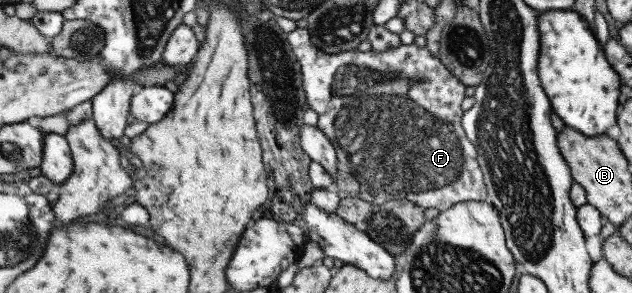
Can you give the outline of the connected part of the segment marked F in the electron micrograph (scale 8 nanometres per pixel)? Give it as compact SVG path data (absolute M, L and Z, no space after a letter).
M295 28L286 34L287 41L291 46L293 55L299 63L301 71L302 89L305 97L305 103L310 110L317 114L316 126L327 136L331 145L335 148L338 165L347 173L351 174L355 181L359 182L360 191L367 191L372 197L379 195L386 200L411 201L421 207L422 210L433 208L438 212L445 211L461 201L487 201L486 187L483 183L482 173L479 167L477 153L473 144L467 139L463 128L461 127L462 114L461 101L465 97L465 86L451 72L432 55L425 45L418 47L414 43L409 45L399 45L381 53L375 51L361 52L356 49L327 54L319 48L315 48L309 40L309 32L305 28Z

